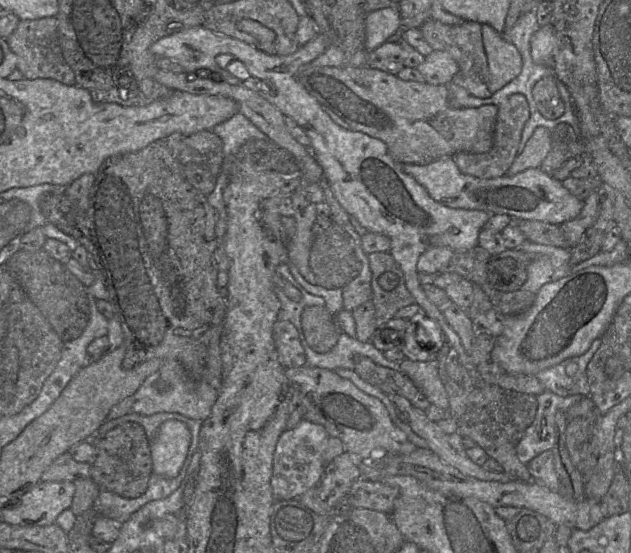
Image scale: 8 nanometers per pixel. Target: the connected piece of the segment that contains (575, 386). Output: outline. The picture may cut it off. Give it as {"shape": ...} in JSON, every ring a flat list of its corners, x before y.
{"shape":[[598,338,583,355,569,358,538,373,535,377,543,384,545,392,562,397,577,394,589,397,587,366,600,345,601,338]]}

